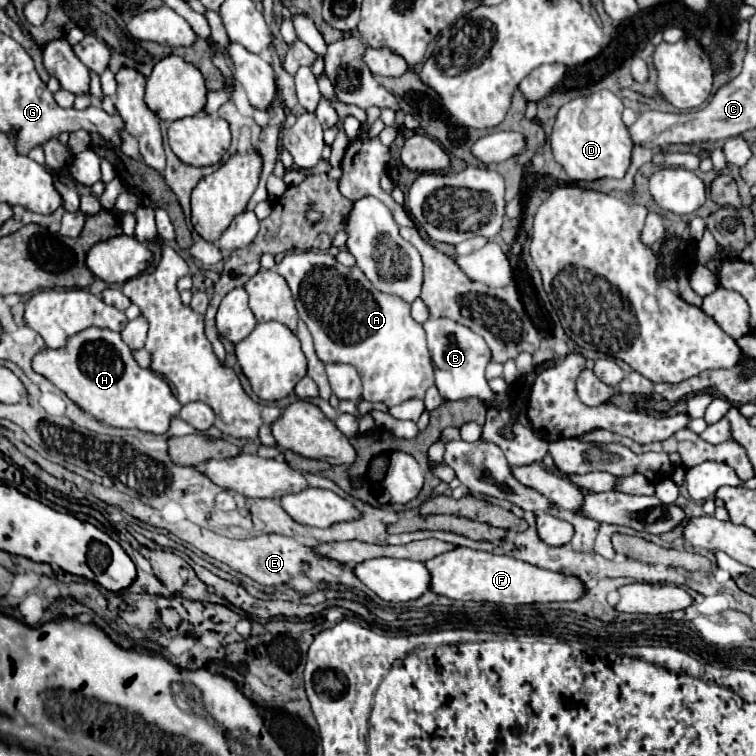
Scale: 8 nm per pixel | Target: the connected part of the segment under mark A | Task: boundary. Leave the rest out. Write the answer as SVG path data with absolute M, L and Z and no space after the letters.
M290 252L276 264L276 272L286 278L294 294L296 310L314 338L318 358L324 364L352 364L364 382L364 400L396 406L410 398L424 398L424 392L434 384L434 368L426 346L424 328L412 320L408 302L400 300L398 296L380 292L364 276L364 272L360 272L358 266L342 266L334 256L326 252Z

